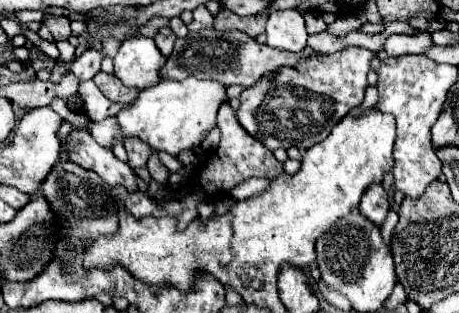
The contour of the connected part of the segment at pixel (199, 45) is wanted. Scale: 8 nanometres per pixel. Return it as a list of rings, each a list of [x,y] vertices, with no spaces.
[[[201,29],[197,33],[187,33],[183,39],[175,41],[175,49],[169,55],[165,67],[161,69],[161,77],[171,79],[185,79],[195,75],[197,79],[215,79],[223,85],[243,85],[251,87],[263,77],[265,73],[273,73],[281,67],[297,67],[301,61],[317,55],[315,49],[305,47],[299,53],[289,53],[281,49],[273,49],[269,45],[257,43],[253,37],[247,37],[243,31],[215,31],[215,29]]]

